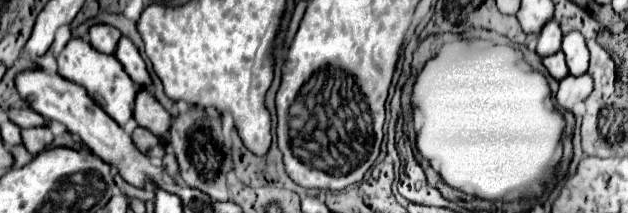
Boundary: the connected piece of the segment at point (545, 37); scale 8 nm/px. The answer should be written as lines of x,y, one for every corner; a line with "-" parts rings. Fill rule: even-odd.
550,20
550,24
546,24
546,28
542,28
540,32
540,40
536,46
536,52
540,58
552,56
554,52
560,50
560,42
562,42
562,32
558,28
558,24
554,20

